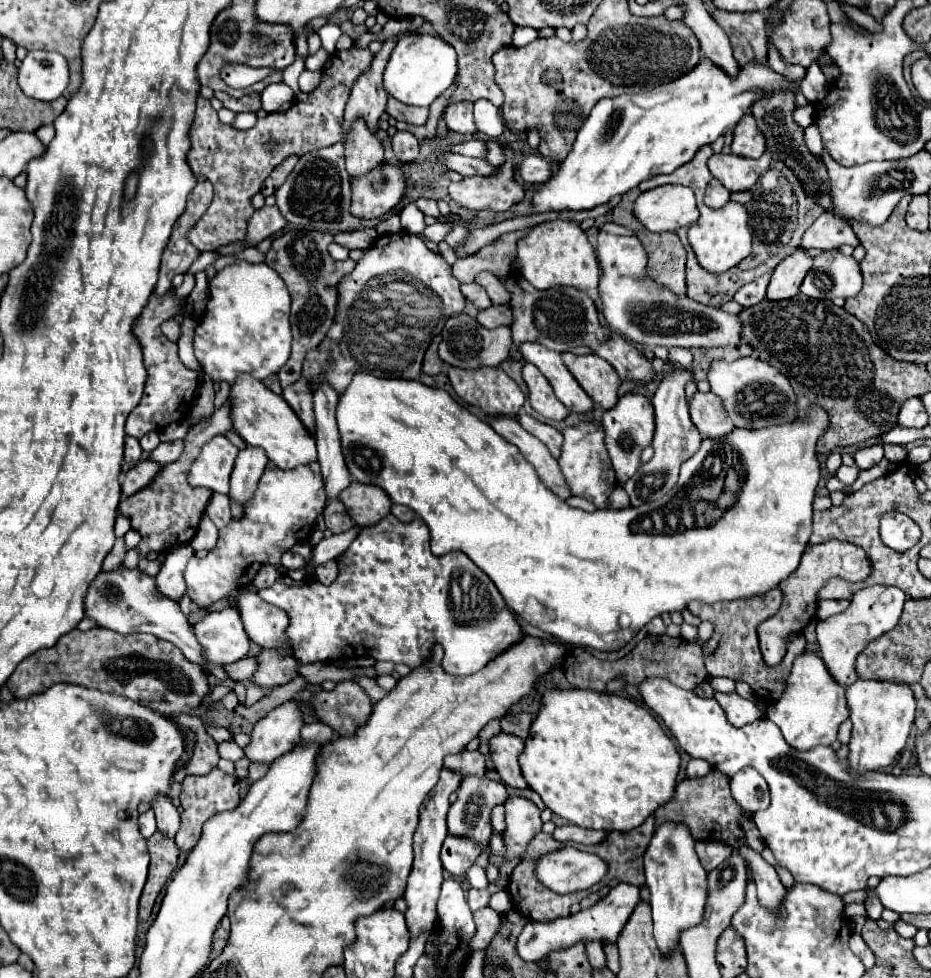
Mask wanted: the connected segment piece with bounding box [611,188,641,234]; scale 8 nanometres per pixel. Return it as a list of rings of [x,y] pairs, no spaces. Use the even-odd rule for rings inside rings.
[[[631,188],[629,192],[625,192],[625,194],[621,196],[621,202],[619,202],[619,204],[613,208],[613,212],[611,212],[615,224],[627,226],[627,228],[635,230],[637,234],[641,234],[641,224],[639,224],[639,220],[637,220],[635,214],[633,214],[633,204],[635,204],[635,200],[637,200],[639,194],[641,194],[639,188]]]

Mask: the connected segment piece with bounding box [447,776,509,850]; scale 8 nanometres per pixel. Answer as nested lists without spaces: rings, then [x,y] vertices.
[[[469,776],[461,782],[461,788],[457,790],[459,798],[451,804],[447,814],[447,828],[451,836],[457,838],[471,838],[481,850],[489,848],[489,836],[491,836],[491,808],[499,802],[505,802],[509,798],[505,786],[501,782],[493,782],[489,778],[475,778]]]

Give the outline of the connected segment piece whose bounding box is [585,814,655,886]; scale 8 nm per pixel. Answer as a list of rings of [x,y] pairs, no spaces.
[[[651,814],[641,826],[629,830],[629,832],[607,832],[605,840],[597,846],[585,846],[595,848],[601,858],[607,860],[609,872],[605,880],[599,886],[607,886],[609,880],[635,880],[635,886],[645,884],[643,874],[643,852],[649,844],[649,836],[653,834],[655,826],[655,814]]]

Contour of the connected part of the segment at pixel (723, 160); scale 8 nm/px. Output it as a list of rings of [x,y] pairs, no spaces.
[[[765,152],[757,160],[735,156],[735,154],[713,154],[707,164],[711,174],[729,192],[741,192],[741,190],[753,188],[759,176],[769,168],[769,162],[771,162],[771,156],[769,152]]]

